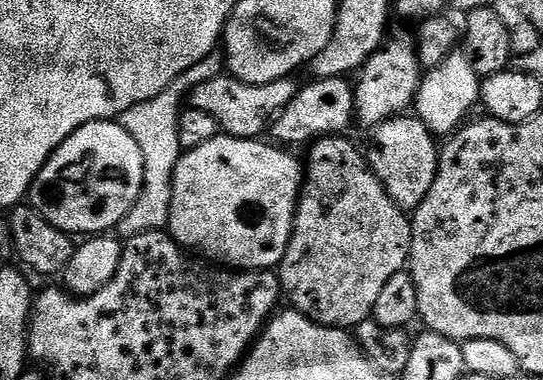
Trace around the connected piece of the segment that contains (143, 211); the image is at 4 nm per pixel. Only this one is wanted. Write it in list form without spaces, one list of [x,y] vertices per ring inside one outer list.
[[[212,51],[210,55],[203,57],[203,61],[191,65],[187,73],[171,81],[171,85],[167,85],[167,89],[163,89],[159,97],[151,97],[151,101],[143,101],[120,115],[121,127],[127,129],[131,137],[135,137],[139,145],[139,153],[143,153],[143,185],[135,205],[121,218],[119,235],[122,240],[128,241],[143,233],[165,231],[168,228],[175,165],[179,165],[183,154],[179,145],[179,117],[186,106],[189,92],[203,81],[219,77],[225,70],[226,62],[222,52]]]

